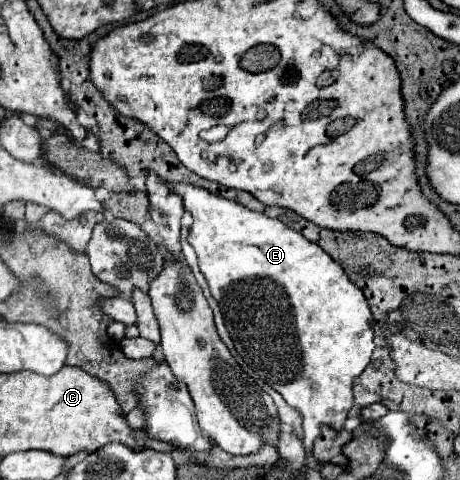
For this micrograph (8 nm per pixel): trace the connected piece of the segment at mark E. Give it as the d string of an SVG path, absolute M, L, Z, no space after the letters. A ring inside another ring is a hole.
M177 183L173 189L183 197L185 209L193 215L189 243L197 253L199 269L209 283L211 295L221 307L225 327L231 333L237 353L259 373L265 383L269 383L291 407L301 413L305 449L313 447L321 425L341 431L353 407L353 381L369 365L375 349L371 329L373 315L363 291L349 281L341 265L335 263L329 253L305 239L301 233L283 225L279 219L255 213L235 201L187 183Z

